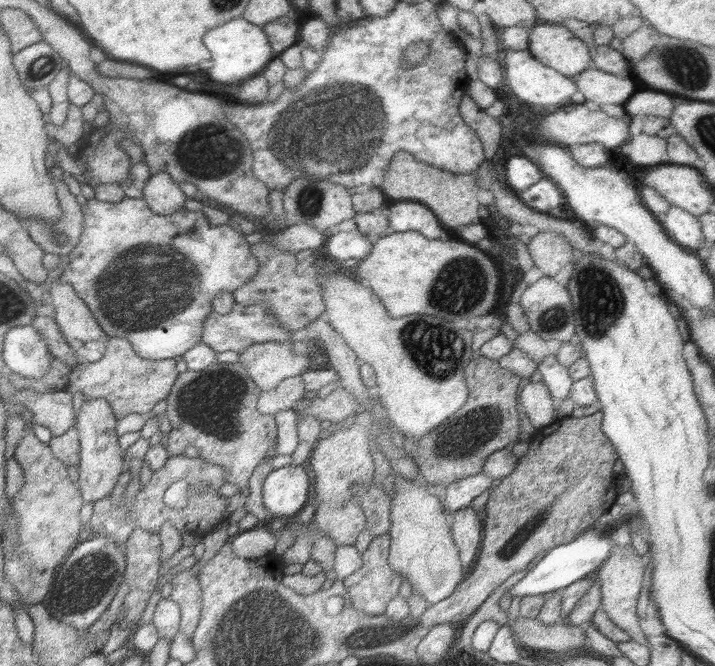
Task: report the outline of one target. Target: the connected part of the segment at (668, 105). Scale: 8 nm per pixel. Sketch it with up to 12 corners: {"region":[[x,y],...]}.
{"region":[[635,92],[625,116],[669,118],[675,100],[663,92]]}

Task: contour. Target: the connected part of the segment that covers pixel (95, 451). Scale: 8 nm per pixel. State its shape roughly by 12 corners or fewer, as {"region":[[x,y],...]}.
{"region":[[105,398],[77,416],[83,504],[107,498],[125,466]]}

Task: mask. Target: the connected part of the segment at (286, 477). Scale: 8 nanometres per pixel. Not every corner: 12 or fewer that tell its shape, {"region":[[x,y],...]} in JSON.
{"region":[[283,466],[263,480],[261,502],[273,518],[305,508],[307,474]]}

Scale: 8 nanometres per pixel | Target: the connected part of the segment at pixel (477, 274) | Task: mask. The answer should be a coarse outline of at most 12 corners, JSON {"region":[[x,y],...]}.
{"region":[[379,238],[355,266],[387,314],[495,312],[499,270],[465,242]]}

